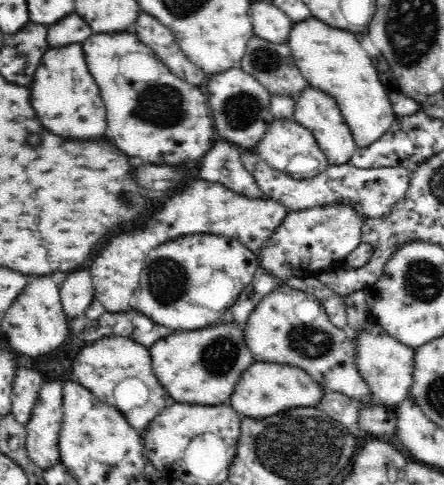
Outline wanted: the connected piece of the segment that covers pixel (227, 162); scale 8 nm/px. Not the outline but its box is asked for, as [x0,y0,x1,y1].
[199,141,264,198]

